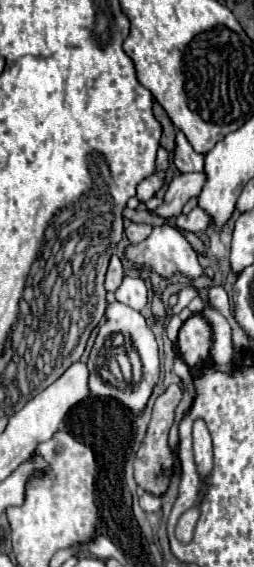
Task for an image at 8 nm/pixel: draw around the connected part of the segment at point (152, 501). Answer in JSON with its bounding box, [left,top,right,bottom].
[139,492,161,512]

